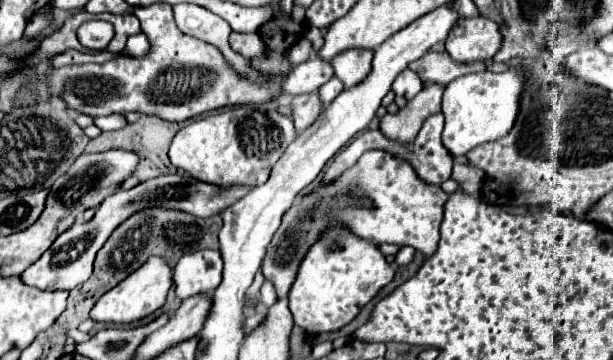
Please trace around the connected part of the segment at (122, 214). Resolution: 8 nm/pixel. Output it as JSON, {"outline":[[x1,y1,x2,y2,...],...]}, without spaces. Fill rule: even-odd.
{"outline":[[181,174,157,176,151,180,139,182,131,190,119,190,119,192,107,196,107,200,103,200,97,214,89,222,75,222,69,230,59,234,59,238,51,244,51,248,23,272,23,280,41,290,49,290,49,288,73,290,75,286,79,286,81,282,85,282,91,276,95,254,99,252,99,248,103,248,103,244,107,242,111,232,119,224,123,224,123,220,131,218,135,212,149,208,149,206,157,206,157,208,167,208,167,210,189,212,199,218,211,218,211,216,219,214,223,208,229,208,231,204,235,204,235,200,241,200,249,190,251,188,243,188,243,186,219,188,219,186,213,186,213,184,207,184,201,180,193,180,191,176,181,176]]}

